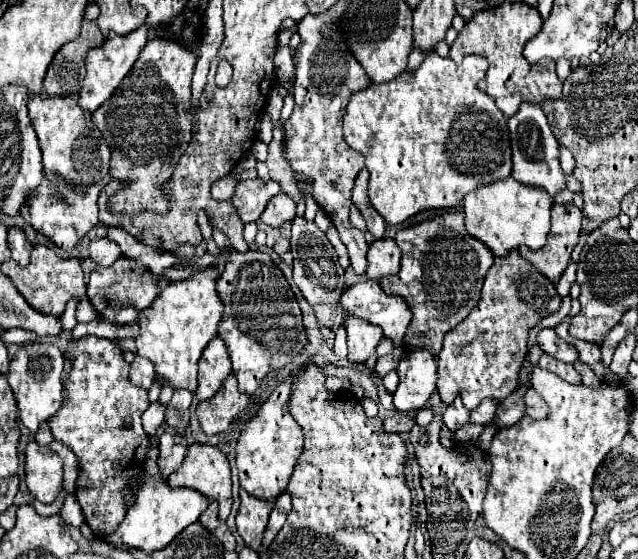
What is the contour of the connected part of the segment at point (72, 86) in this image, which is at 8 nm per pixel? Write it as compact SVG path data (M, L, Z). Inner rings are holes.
M84 20L78 40L64 44L56 52L54 60L50 62L44 78L44 90L48 94L76 96L86 76L86 68L84 68L86 52L94 46L100 46L102 42L104 42L104 36L100 34L96 22Z

